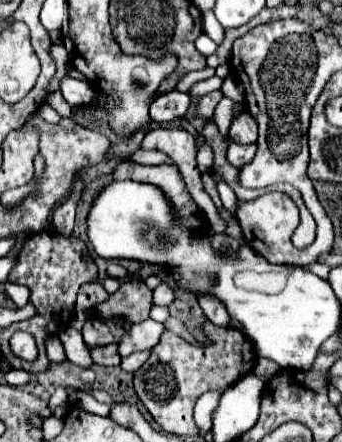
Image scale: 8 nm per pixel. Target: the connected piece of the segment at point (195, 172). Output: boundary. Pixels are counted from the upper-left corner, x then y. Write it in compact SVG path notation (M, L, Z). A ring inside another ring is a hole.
M155 128L149 130L141 142L143 150L161 150L165 152L181 170L181 176L187 184L187 190L191 192L193 200L201 206L209 224L209 235L223 233L226 228L225 221L219 216L213 200L203 190L201 172L195 162L197 154L197 140L193 134L181 128Z

